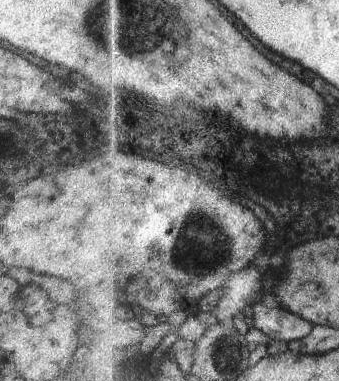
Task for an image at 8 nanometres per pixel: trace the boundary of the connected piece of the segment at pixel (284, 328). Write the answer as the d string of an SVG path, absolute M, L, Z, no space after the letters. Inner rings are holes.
M259 302L254 306L255 327L263 329L271 339L281 340L289 344L303 340L313 334L315 324L281 304L269 306Z

